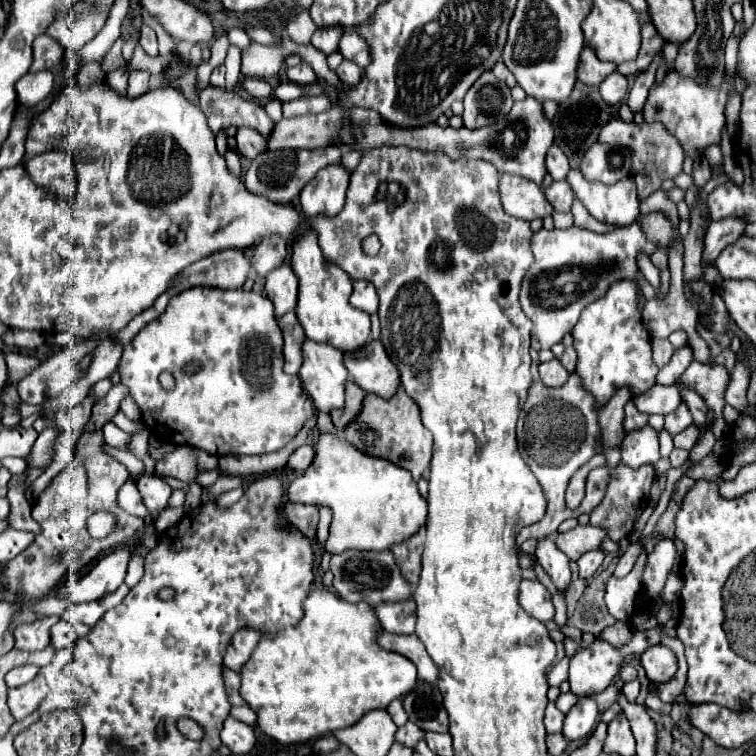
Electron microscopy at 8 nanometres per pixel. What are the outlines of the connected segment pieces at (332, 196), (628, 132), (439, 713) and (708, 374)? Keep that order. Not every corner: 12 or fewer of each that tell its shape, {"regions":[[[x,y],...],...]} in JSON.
{"regions":[[[329,164],[301,190],[307,218],[335,216],[351,172]],[[607,122],[599,142],[633,150],[639,202],[683,172],[685,154],[661,124]],[[419,682],[403,698],[409,720],[423,730],[447,732],[441,692]],[[693,360],[679,382],[697,390],[713,412],[711,432],[721,440],[729,372],[723,364]]]}

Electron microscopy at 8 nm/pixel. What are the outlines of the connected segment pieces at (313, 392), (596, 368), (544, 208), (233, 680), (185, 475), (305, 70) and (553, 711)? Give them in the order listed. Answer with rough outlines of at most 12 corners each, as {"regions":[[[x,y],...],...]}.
{"regions":[[[305,338],[299,378],[319,412],[343,408],[341,350]],[[621,280],[571,330],[583,388],[655,386],[637,284]],[[501,174],[501,204],[517,218],[553,212],[537,184]],[[223,668],[223,680],[231,706],[245,706],[241,700],[239,674]],[[177,446],[157,462],[155,472],[193,482],[197,454]],[[309,64],[287,68],[287,78],[299,86],[311,86],[317,76]],[[549,702],[545,708],[547,734],[561,732],[565,714]]]}

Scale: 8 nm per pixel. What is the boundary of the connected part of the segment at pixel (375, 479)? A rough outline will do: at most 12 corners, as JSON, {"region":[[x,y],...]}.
{"region":[[319,436],[291,502],[325,504],[325,550],[389,550],[425,526],[405,468]]}

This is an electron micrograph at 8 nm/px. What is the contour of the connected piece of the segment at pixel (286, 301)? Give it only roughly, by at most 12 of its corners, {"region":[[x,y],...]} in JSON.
{"region":[[289,264],[269,272],[265,294],[275,316],[295,310],[297,276]]}

